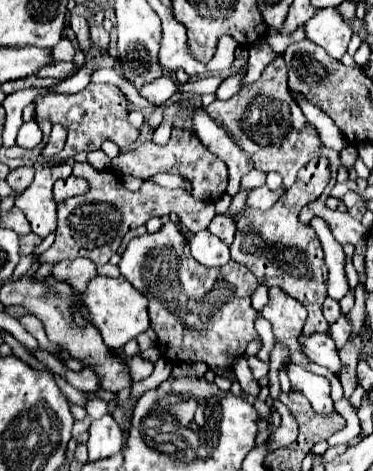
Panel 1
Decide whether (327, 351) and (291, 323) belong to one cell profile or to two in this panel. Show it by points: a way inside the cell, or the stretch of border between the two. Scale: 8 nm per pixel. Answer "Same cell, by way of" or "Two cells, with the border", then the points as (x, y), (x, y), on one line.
Two cells, with the border (301, 336), (299, 336), (299, 346), (301, 346), (301, 352), (312, 362)

